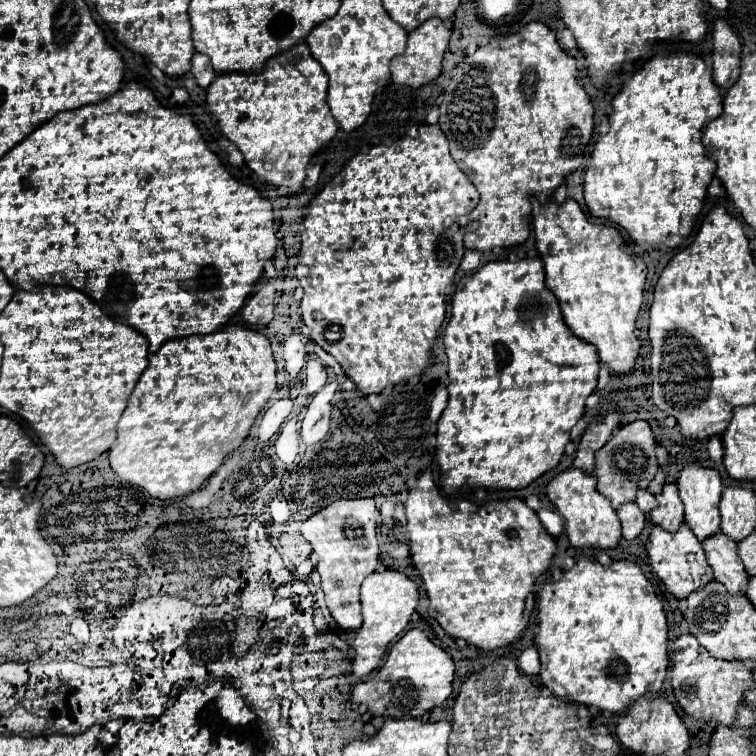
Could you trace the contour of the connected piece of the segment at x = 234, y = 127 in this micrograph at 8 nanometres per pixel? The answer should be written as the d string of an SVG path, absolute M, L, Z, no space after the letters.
M306 43L294 45L288 51L274 55L266 61L260 73L218 73L208 87L206 103L208 109L216 115L222 133L242 151L248 167L268 185L280 187L286 185L290 193L296 193L304 179L304 167L312 161L318 149L326 147L336 135L338 125L326 103L328 93L328 75L320 63L312 57Z

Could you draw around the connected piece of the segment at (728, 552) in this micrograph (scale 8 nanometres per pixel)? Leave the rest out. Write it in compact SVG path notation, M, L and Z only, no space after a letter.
M720 531L718 535L712 535L712 539L704 539L702 547L706 551L706 561L714 571L714 579L724 583L730 593L744 593L748 573L740 563L736 543Z

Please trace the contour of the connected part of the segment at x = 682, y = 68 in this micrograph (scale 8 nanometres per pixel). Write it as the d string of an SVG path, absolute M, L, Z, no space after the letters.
M678 51L678 53L658 53L656 57L648 59L638 71L634 71L630 75L630 79L620 87L620 91L614 95L612 99L612 115L610 115L610 129L606 135L602 135L598 139L598 143L594 145L594 151L590 155L590 165L584 171L584 199L588 205L588 211L596 217L608 217L614 223L618 223L622 229L626 229L626 233L630 235L632 241L640 243L642 247L652 247L658 249L658 245L668 245L670 249L678 247L684 243L684 239L692 233L694 223L698 213L702 211L702 203L706 197L706 189L710 185L710 179L716 171L716 163L708 157L706 147L702 145L702 131L704 127L722 113L722 93L720 87L714 83L712 79L712 69L704 63L704 59L696 53L688 53L688 51Z

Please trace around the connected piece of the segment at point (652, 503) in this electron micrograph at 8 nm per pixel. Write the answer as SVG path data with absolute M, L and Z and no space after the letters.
M640 489L640 491L638 491L636 503L638 503L638 507L640 507L644 513L650 513L650 509L656 507L656 499L654 499L654 495L652 495L648 489Z

